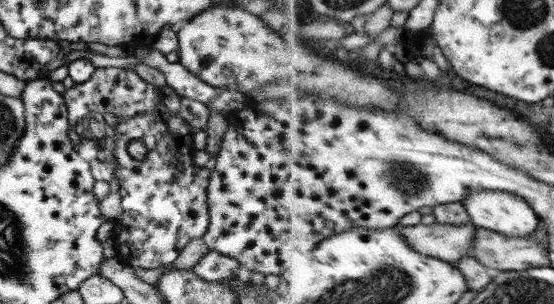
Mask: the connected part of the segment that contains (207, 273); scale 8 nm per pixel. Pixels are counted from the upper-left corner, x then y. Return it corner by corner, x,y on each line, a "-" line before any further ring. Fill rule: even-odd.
208,252
191,271
202,280
220,281
234,279
240,270
238,262
230,256
223,256
218,252

